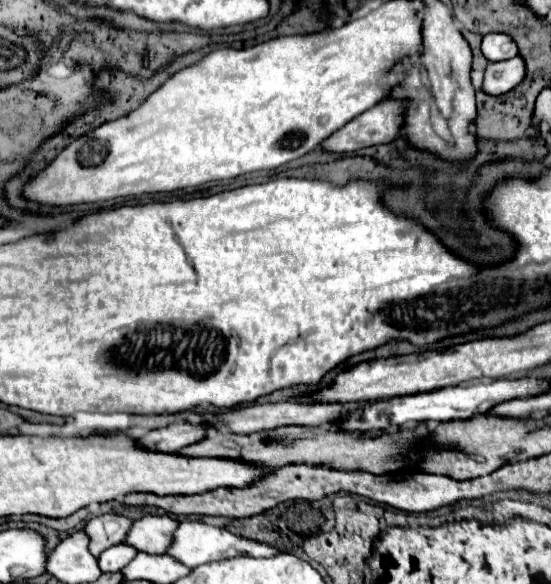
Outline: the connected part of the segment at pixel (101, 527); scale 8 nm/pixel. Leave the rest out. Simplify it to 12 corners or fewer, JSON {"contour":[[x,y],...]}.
{"contour":[[94,516],[88,528],[92,554],[124,542],[132,518]]}

